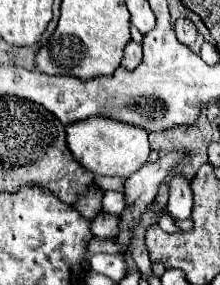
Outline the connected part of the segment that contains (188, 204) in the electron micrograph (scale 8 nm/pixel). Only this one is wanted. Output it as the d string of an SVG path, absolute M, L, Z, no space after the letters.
M176 174L170 184L170 200L166 204L166 214L172 220L186 220L192 212L192 190L190 182L182 178L182 174Z

